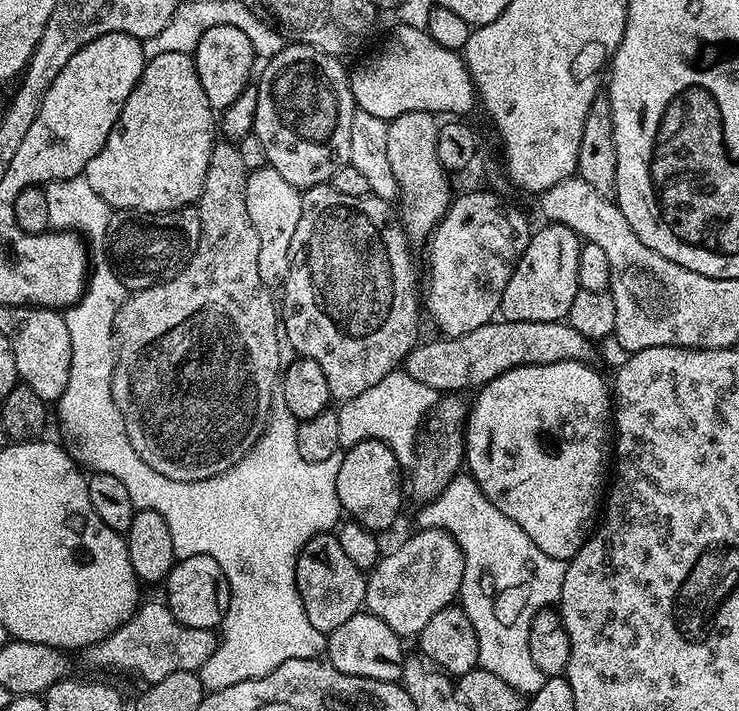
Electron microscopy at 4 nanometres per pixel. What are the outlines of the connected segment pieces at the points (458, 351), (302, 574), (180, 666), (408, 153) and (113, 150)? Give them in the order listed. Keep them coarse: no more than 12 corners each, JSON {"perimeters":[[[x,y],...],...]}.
{"perimeters":[[[497,318],[417,343],[403,371],[437,394],[523,364],[591,361],[567,322]],[[335,535],[296,556],[310,626],[338,630],[364,608],[365,573]],[[141,603],[83,649],[92,668],[145,685],[199,673],[211,628],[182,626],[167,603]],[[430,112],[388,121],[398,219],[413,245],[454,199]],[[195,59],[145,63],[82,175],[113,210],[199,201],[218,124]]]}

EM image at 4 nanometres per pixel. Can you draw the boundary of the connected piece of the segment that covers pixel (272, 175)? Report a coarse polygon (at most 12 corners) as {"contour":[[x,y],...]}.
{"contour":[[251,169],[246,214],[258,234],[258,278],[279,289],[301,189],[278,170]]}

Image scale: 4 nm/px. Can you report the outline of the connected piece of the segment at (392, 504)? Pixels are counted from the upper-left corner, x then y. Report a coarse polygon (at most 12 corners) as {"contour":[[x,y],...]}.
{"contour":[[385,440],[339,457],[338,502],[383,534],[400,512],[399,458]]}

